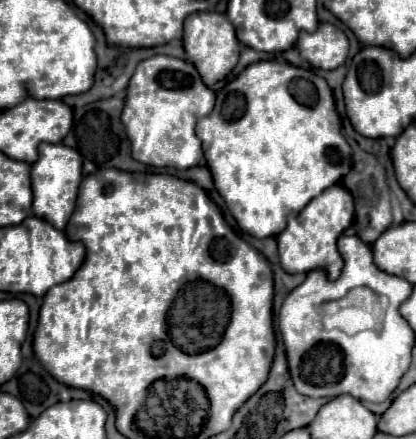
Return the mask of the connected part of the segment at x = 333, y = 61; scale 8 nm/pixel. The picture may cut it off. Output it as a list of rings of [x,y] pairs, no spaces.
[[[319,24],[313,34],[301,34],[297,48],[301,58],[313,68],[335,70],[347,60],[349,40],[343,30],[335,28],[333,24]]]

